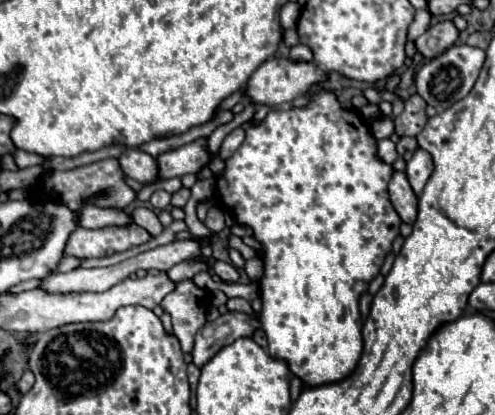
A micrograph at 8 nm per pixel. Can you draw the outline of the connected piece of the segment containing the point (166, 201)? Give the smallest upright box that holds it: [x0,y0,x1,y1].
[151,189,171,209]

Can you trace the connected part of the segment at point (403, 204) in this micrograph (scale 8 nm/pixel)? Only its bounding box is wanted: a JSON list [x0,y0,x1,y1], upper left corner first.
[389,171,417,225]

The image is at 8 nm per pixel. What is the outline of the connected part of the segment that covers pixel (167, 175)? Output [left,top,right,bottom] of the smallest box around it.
[157,139,211,179]

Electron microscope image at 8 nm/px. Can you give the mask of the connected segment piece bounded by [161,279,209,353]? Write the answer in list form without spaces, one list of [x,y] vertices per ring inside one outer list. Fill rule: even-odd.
[[[185,279],[175,283],[175,289],[161,301],[165,313],[171,315],[173,333],[185,353],[191,353],[195,333],[205,325],[205,307],[209,305],[209,293]]]

